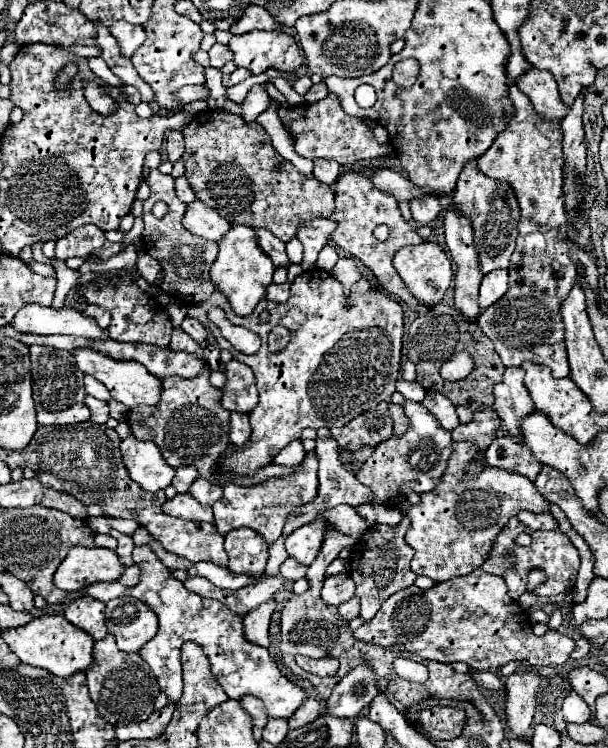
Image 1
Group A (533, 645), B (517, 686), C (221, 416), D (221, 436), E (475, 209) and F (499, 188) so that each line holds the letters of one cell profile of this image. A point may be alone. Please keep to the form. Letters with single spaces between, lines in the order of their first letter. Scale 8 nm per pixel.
A
B
C D
E F

